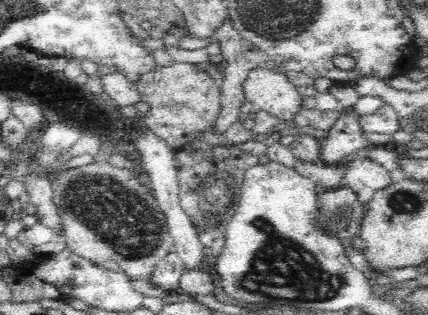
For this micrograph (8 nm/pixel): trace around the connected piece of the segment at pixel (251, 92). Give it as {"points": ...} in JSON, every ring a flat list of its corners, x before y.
{"points":[[253,69,243,83,243,91,246,100,250,101,256,110,264,111,278,121,293,123,305,105,305,96,299,95,299,91,289,82,286,74,279,70]]}

